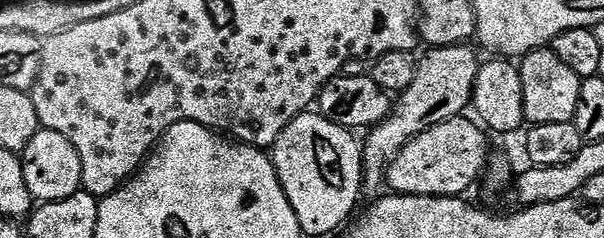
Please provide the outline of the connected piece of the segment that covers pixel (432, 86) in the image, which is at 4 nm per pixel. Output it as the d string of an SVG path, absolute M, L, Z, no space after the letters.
M459 44L453 46L441 46L439 48L428 48L427 54L419 57L419 70L417 71L417 79L413 79L413 83L409 83L409 87L401 94L398 94L397 100L394 102L391 113L380 125L375 125L366 134L365 140L362 142L363 147L363 175L365 185L368 190L375 189L378 185L382 186L385 181L385 170L390 165L391 160L399 154L412 137L421 135L429 127L433 127L442 121L448 121L454 117L466 114L469 106L472 104L475 96L475 80L479 74L479 66L481 57L471 50L470 44Z

